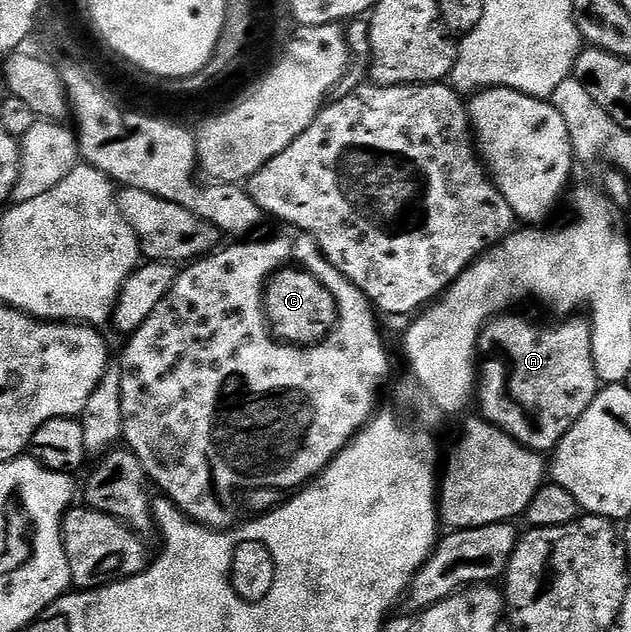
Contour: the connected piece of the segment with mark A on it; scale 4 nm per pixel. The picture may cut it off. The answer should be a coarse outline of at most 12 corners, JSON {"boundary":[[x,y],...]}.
{"boundary":[[500,314],[482,415],[550,453],[600,390],[591,325]]}

